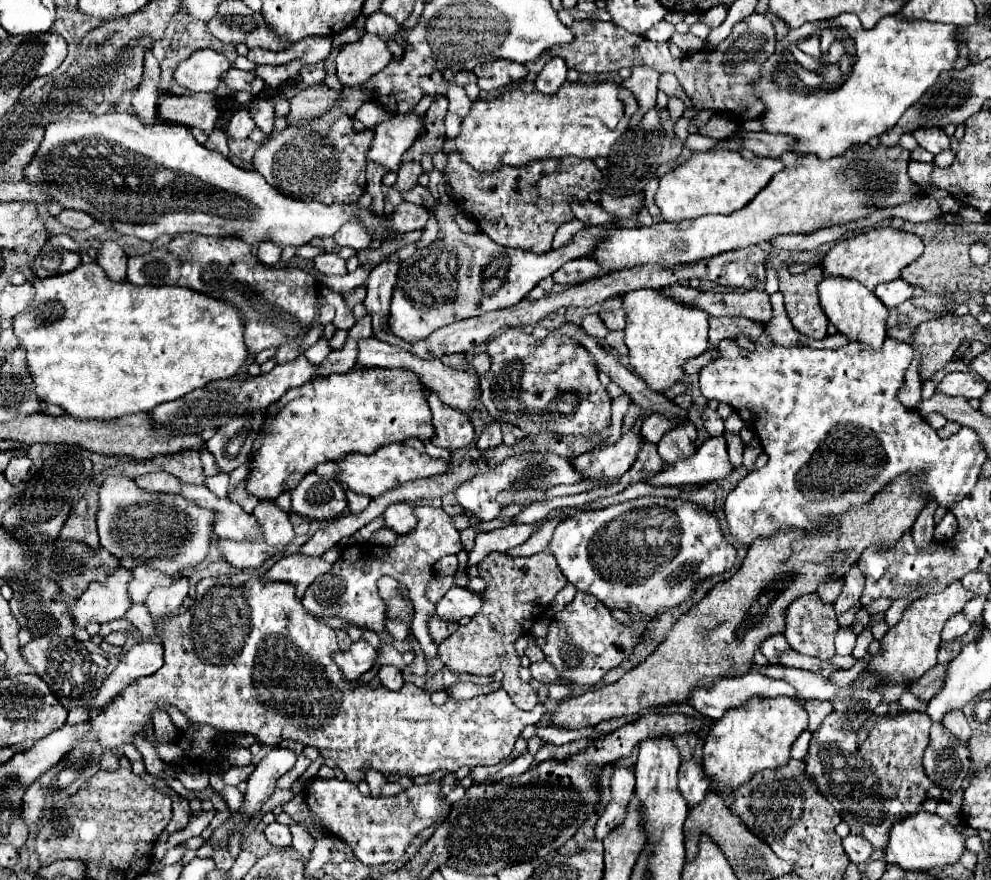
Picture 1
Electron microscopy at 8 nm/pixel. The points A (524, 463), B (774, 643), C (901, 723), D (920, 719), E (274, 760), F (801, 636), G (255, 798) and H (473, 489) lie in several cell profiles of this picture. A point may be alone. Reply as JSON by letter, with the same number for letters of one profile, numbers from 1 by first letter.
{"A":1,"B":2,"C":3,"D":3,"E":4,"F":5,"G":4,"H":1}

